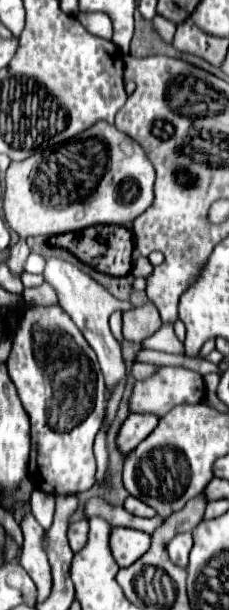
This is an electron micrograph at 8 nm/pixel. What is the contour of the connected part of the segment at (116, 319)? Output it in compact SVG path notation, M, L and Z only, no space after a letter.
M114 311L114 313L110 315L110 329L112 329L112 335L114 335L118 341L124 339L124 337L122 337L122 311Z

